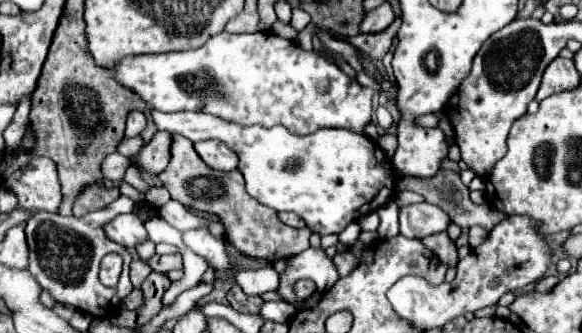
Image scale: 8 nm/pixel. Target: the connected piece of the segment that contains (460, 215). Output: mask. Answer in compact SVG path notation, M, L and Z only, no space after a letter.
M440 169L440 173L436 173L436 177L430 177L430 179L416 179L416 177L406 177L406 175L400 175L400 183L398 183L398 189L410 189L410 191L416 191L420 195L424 195L424 199L440 209L444 209L448 213L448 217L452 217L452 221L460 227L474 227L474 225L480 225L484 227L486 231L492 231L492 227L496 227L500 221L506 218L506 215L498 209L494 209L492 205L484 203L484 205L474 205L468 197L468 189L466 185L460 181L460 175L456 171L450 171L450 169Z

